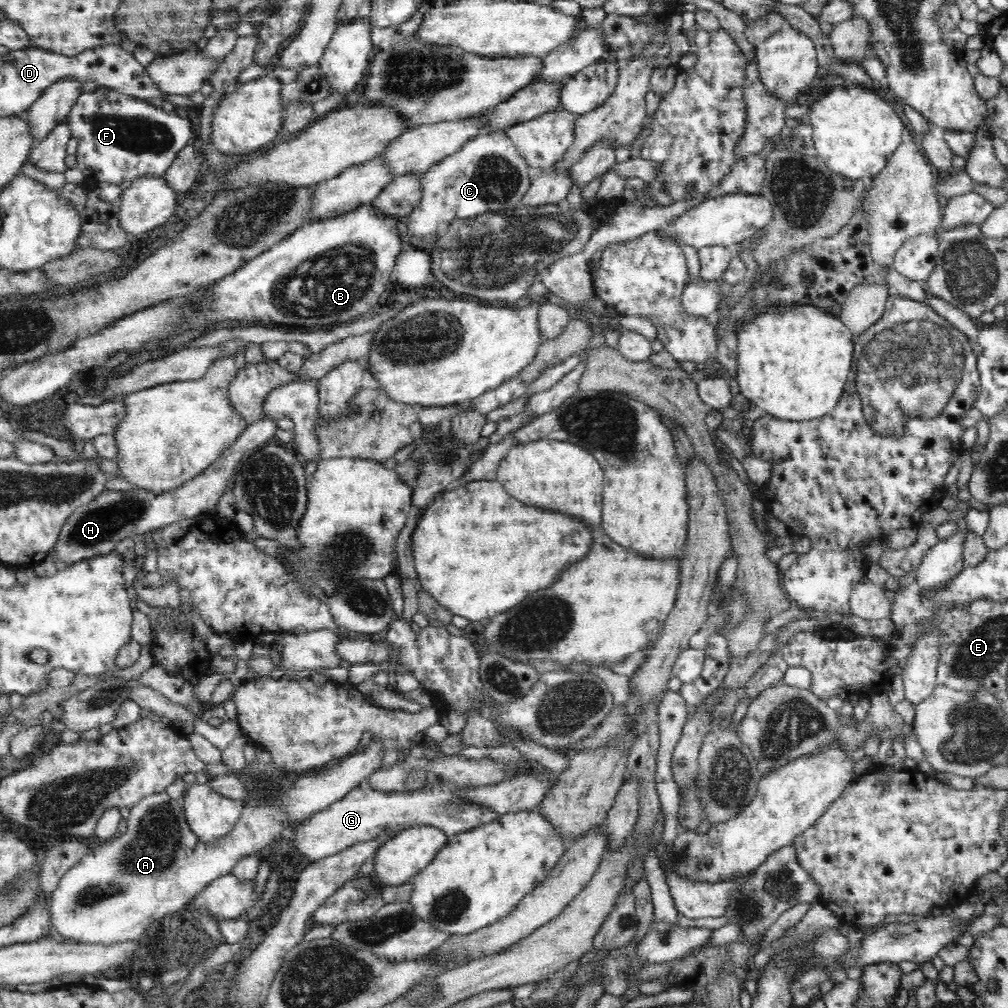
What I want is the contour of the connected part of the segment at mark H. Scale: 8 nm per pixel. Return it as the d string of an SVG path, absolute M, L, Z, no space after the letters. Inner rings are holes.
M266 414L251 422L239 435L238 440L201 475L195 476L174 490L159 493L141 488L128 490L128 492L105 490L88 504L78 507L68 519L66 526L62 528L58 544L51 551L52 555L58 557L59 566L57 568L82 559L110 554L114 551L115 544L122 542L128 536L144 538L153 531L161 530L173 522L194 518L204 512L213 513L242 456L254 448L258 449L258 446L262 446L262 444L274 442L276 436L278 436L277 420Z

